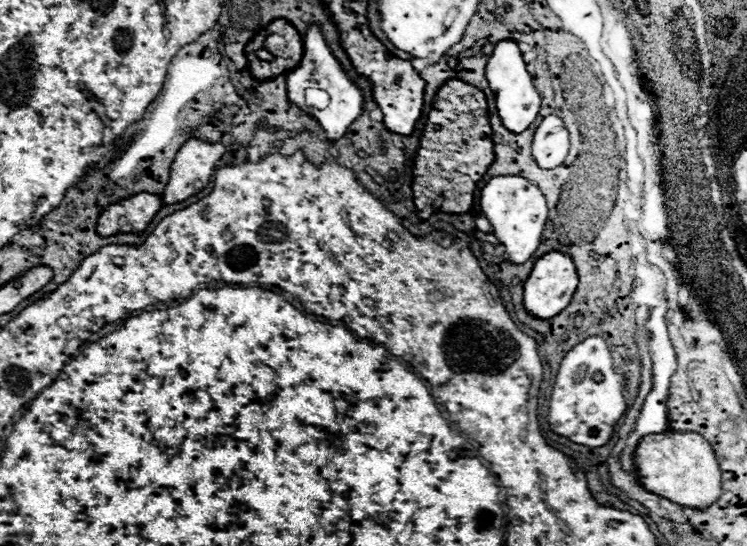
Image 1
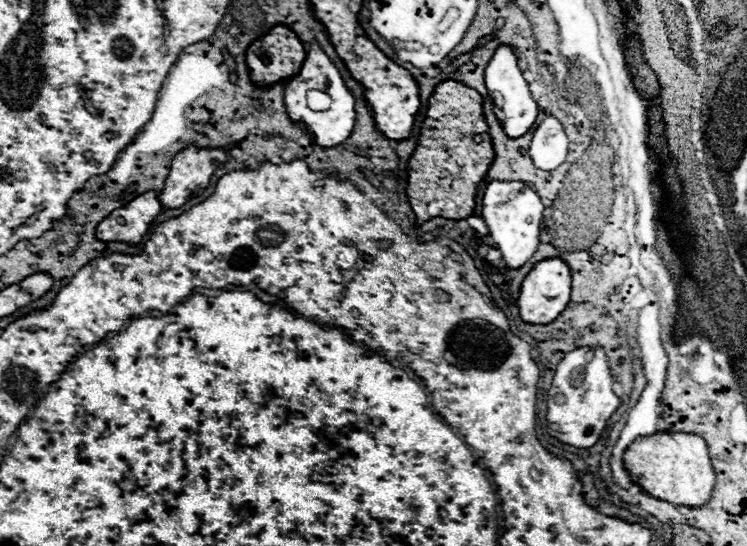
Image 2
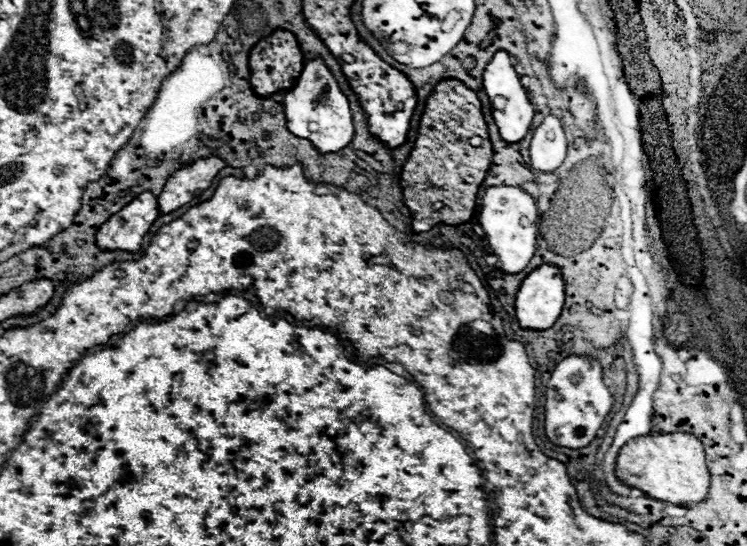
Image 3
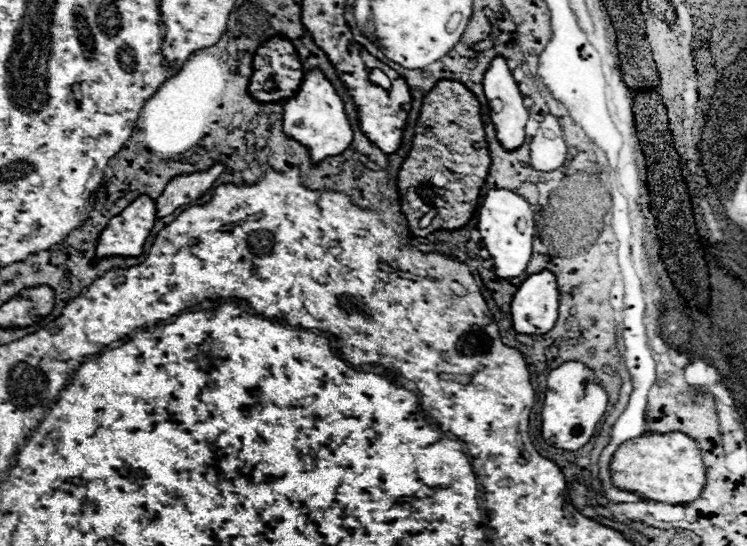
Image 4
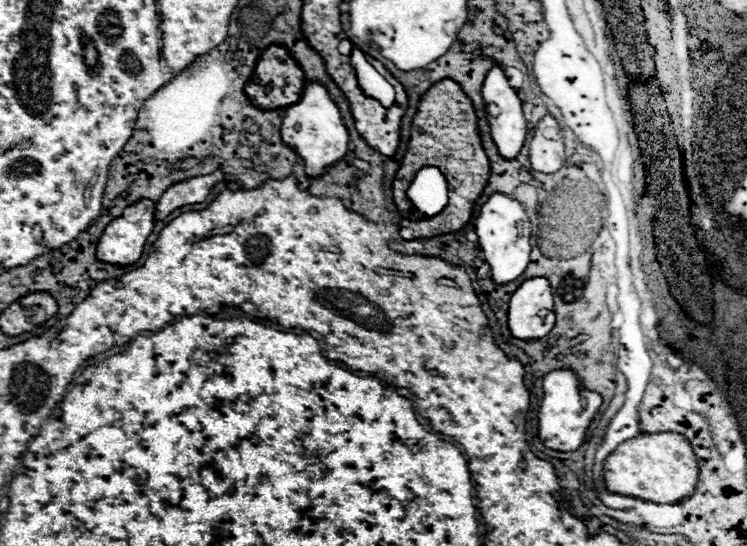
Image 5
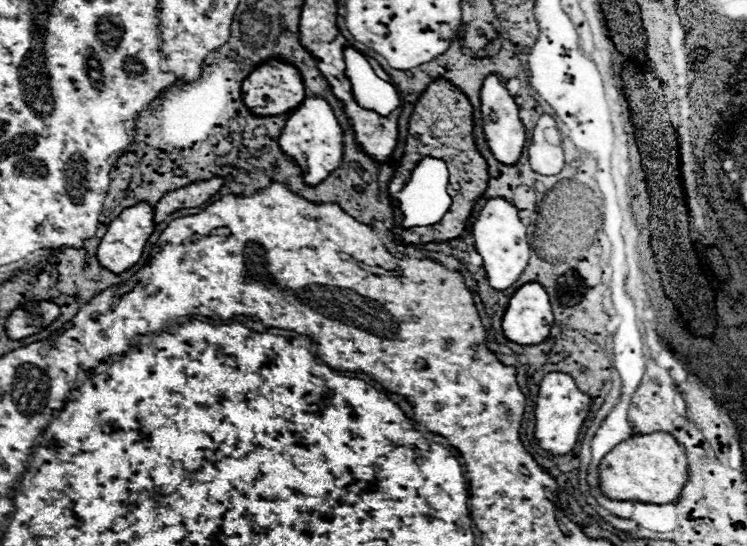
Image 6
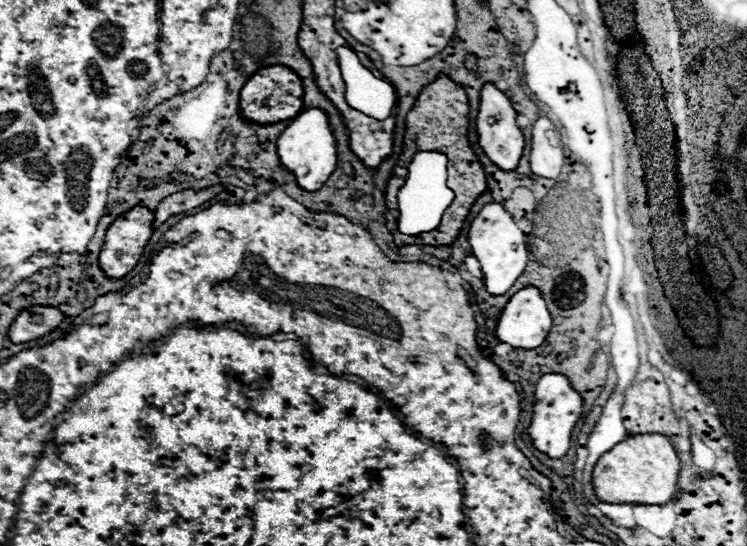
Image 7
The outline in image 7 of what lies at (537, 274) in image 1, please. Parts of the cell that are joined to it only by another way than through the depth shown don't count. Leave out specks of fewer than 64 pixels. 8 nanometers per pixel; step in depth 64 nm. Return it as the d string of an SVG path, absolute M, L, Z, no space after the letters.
M526 286L502 310L496 334L512 348L536 348L546 340L550 328L552 316L540 290Z

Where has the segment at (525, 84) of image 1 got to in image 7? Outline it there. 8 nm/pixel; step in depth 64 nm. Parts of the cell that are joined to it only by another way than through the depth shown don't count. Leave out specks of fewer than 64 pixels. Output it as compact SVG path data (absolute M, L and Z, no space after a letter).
M486 84L480 90L480 108L478 108L478 120L476 120L476 128L478 128L478 136L480 136L480 144L486 152L486 156L500 166L502 170L514 170L522 158L522 150L524 150L524 134L516 124L516 110L512 108L512 102L508 100L508 96L498 90L494 84Z

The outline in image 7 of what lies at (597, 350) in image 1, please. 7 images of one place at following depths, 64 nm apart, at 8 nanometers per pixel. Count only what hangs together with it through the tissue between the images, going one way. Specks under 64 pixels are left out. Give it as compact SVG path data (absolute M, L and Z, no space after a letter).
M546 374L536 384L536 402L534 402L534 416L530 426L530 436L534 440L534 446L548 454L550 458L562 458L572 440L572 432L576 422L580 420L580 414L584 412L584 400L574 388L570 386L570 380L562 374Z

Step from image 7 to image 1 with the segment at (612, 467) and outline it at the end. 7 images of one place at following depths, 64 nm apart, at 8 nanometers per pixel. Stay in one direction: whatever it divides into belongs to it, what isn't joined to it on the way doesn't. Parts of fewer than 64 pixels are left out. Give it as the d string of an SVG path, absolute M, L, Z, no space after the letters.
M668 430L658 436L644 436L636 448L634 466L646 490L686 508L706 508L722 494L722 472L712 444L696 432Z

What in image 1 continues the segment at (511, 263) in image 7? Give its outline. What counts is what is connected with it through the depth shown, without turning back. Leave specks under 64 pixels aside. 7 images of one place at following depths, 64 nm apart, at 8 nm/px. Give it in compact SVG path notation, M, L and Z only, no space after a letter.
M494 176L480 190L480 208L484 216L492 222L494 234L500 244L504 244L506 254L512 262L526 262L536 252L548 218L548 206L542 190L534 182L522 176Z

